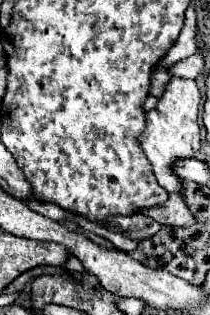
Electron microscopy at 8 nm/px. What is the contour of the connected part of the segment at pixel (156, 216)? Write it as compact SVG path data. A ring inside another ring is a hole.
M168 193L166 203L148 207L148 209L140 209L140 213L162 225L172 225L172 227L192 225L192 213L188 211L188 207L184 207L184 199L180 193Z

